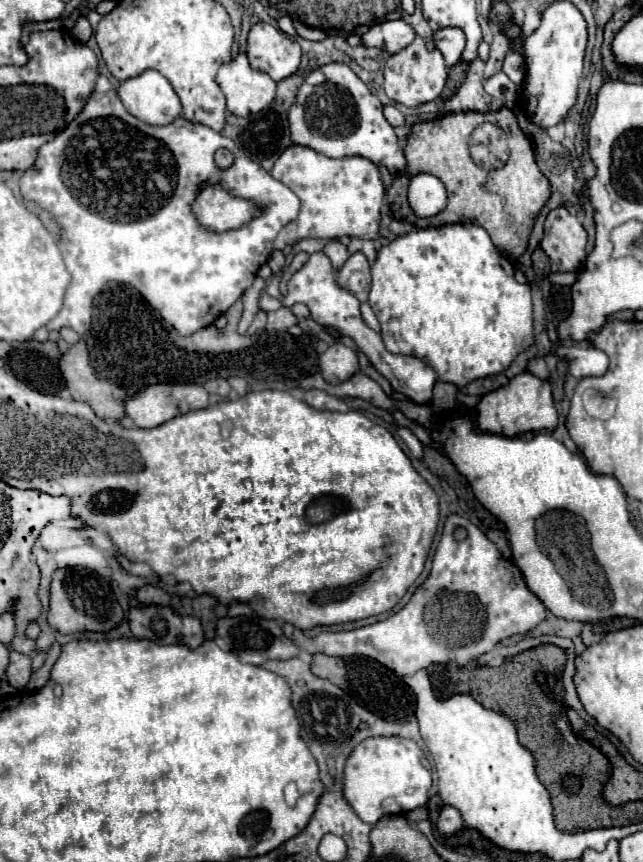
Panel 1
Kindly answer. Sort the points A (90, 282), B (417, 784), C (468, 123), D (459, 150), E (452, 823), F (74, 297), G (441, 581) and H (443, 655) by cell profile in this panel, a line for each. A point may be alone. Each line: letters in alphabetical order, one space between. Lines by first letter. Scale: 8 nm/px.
A F
B
C D
E
G H

